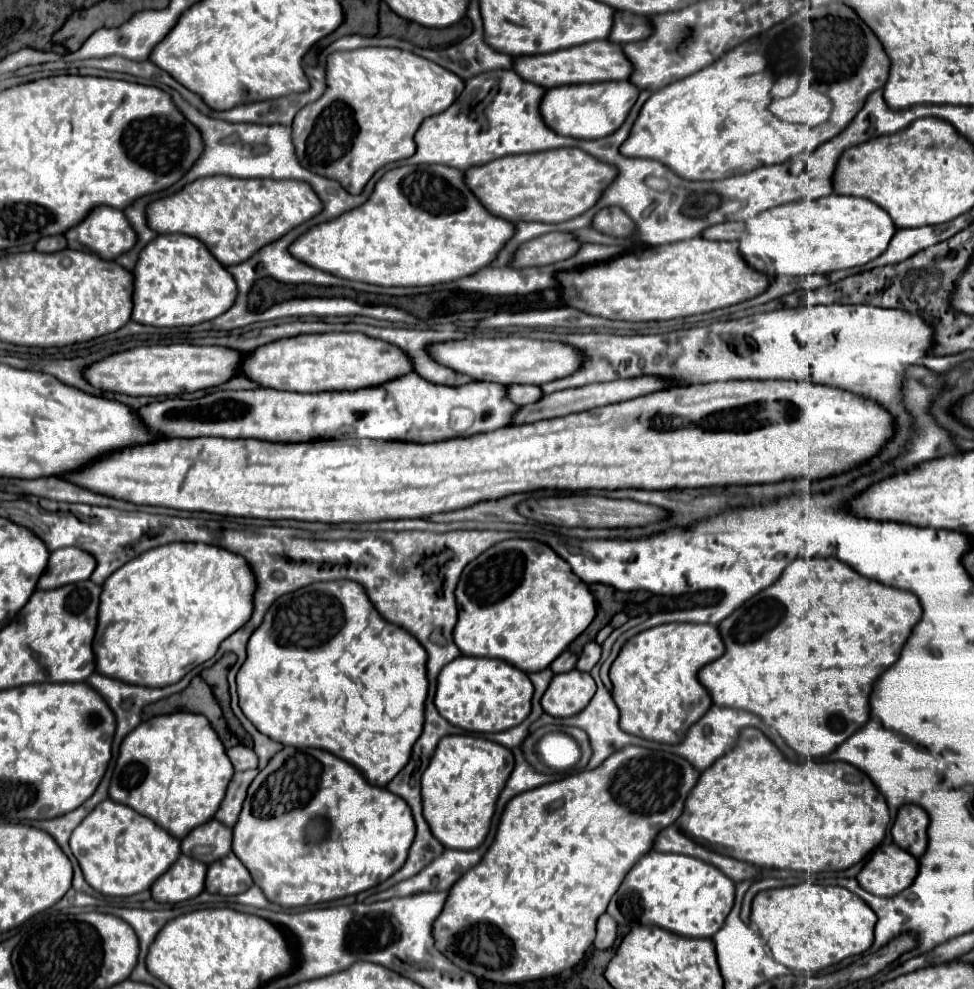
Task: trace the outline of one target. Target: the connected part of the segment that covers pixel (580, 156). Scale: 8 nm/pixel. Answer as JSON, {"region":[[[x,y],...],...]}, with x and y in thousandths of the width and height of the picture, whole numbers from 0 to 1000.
{"region":[[[579,149],[579,151],[567,151],[567,153],[554,153],[544,157],[522,157],[478,173],[480,189],[493,199],[497,209],[520,223],[534,225],[534,223],[556,223],[556,225],[577,225],[583,221],[589,221],[604,213],[608,207],[614,205],[622,189],[632,181],[634,171],[630,167],[624,167],[620,163],[614,163],[612,159],[600,155],[591,149]]]}

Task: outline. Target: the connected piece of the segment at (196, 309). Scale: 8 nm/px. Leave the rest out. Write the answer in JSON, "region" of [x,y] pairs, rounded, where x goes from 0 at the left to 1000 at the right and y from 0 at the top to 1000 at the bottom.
{"region":[[[162,238],[138,272],[138,314],[136,325],[158,331],[187,331],[218,325],[232,316],[244,298],[244,290],[236,274],[211,252],[211,248],[195,238]]]}

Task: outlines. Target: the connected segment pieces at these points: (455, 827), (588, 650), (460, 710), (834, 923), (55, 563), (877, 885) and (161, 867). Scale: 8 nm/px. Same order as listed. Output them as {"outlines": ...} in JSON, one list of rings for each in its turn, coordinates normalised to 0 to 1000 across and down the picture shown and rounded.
{"outlines":[[[[487,743],[454,745],[433,784],[435,828],[444,844],[460,858],[489,858],[503,838],[511,804],[526,778],[528,763],[517,753]]],[[[606,648],[606,650],[600,654],[600,658],[595,660],[595,666],[593,666],[591,676],[595,676],[595,678],[606,678],[606,676],[616,668],[616,660],[618,660],[616,652],[614,652],[612,648]]],[[[474,662],[452,678],[446,713],[456,727],[476,739],[509,741],[534,733],[544,723],[546,701],[548,695],[538,678],[513,666]]],[[[826,891],[815,897],[782,901],[772,911],[770,929],[789,953],[793,968],[809,980],[840,984],[869,968],[883,966],[897,951],[899,923],[867,897],[844,897]]],[[[80,553],[60,555],[51,561],[49,575],[43,579],[39,596],[60,596],[70,589],[92,585],[97,575],[99,575],[99,565],[92,559]]],[[[903,854],[885,881],[881,883],[881,893],[887,901],[901,907],[918,907],[926,903],[943,885],[943,869],[922,854]]],[[[109,808],[76,838],[72,858],[92,897],[105,905],[131,907],[154,899],[156,893],[172,881],[185,865],[185,850],[131,814]]]]}

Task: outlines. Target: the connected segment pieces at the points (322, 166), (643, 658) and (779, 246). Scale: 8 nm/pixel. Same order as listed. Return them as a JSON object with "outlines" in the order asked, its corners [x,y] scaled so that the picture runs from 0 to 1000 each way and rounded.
{"outlines":[[[[374,48],[366,52],[341,54],[337,58],[335,82],[337,90],[333,96],[308,110],[302,118],[300,141],[304,147],[304,157],[316,173],[349,183],[351,189],[363,197],[372,195],[390,169],[423,159],[427,155],[425,134],[431,124],[441,116],[458,112],[476,92],[476,80],[468,74],[421,52],[398,48]]],[[[684,630],[645,646],[626,676],[639,739],[676,751],[702,749],[704,739],[731,713],[729,701],[717,689],[717,678],[741,660],[737,634],[719,630]]],[[[850,197],[844,201],[821,201],[766,223],[766,240],[760,242],[760,256],[776,272],[799,278],[850,278],[860,272],[889,268],[903,260],[920,236],[916,219],[893,201]]]]}

